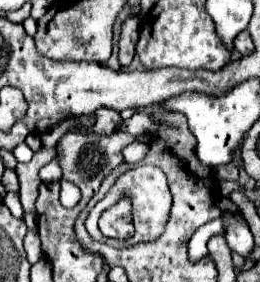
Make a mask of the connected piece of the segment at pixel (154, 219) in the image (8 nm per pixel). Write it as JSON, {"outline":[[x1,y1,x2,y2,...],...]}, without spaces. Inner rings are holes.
{"outline":[[136,166,132,170,126,170,124,174,118,176,118,180,114,182,114,186,110,188,110,192,92,208,88,220,86,220,86,230,90,232,90,236,94,240,100,242,112,242,118,248,124,246,132,246,139,242,154,241,166,228,166,220,168,220,168,212,170,212,170,204,172,204,172,196,166,184,166,174,156,168,156,166],[122,192,130,192,130,198,134,200,134,236,130,240,112,240,112,238,104,238,98,230,98,218,106,208,110,208,110,204,114,204,114,200,118,200,118,196,122,196]]}

